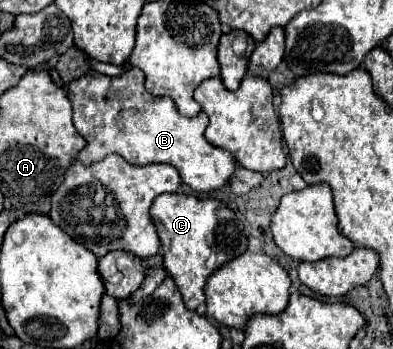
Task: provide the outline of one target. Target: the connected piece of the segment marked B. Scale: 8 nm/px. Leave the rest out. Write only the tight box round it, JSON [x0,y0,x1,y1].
[67,67,235,193]

